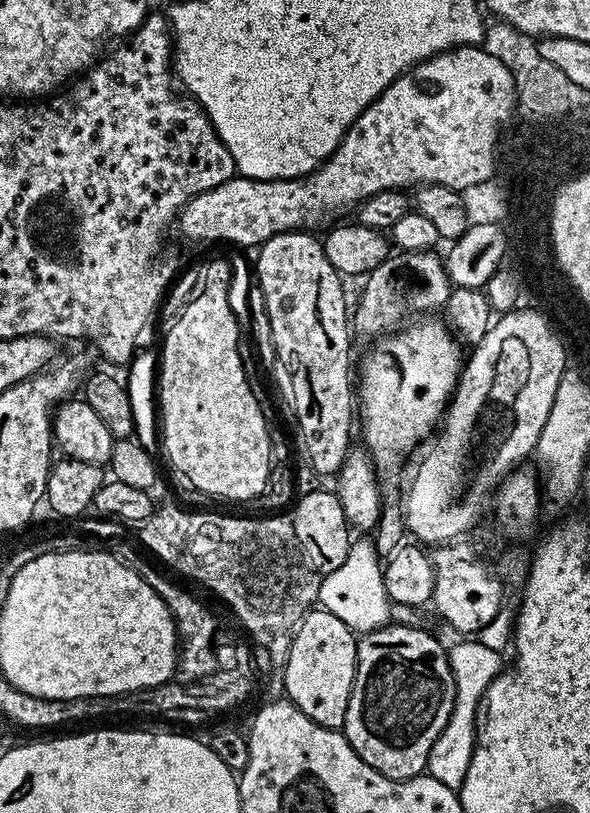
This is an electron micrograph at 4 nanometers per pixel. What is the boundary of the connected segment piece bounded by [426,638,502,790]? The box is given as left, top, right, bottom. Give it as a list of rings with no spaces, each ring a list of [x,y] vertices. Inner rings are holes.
[[[464,638],[461,644],[447,649],[448,667],[452,669],[452,676],[456,679],[456,701],[452,707],[450,718],[438,734],[438,742],[430,750],[427,775],[438,778],[447,788],[458,790],[466,778],[466,770],[470,766],[472,751],[476,745],[476,711],[482,703],[484,694],[488,690],[488,683],[495,676],[500,675],[502,665],[500,656],[488,644],[479,644],[479,639]]]

